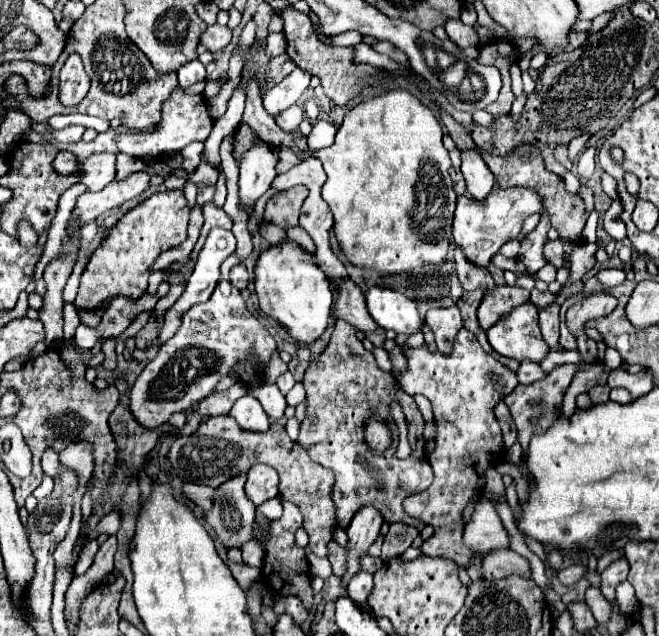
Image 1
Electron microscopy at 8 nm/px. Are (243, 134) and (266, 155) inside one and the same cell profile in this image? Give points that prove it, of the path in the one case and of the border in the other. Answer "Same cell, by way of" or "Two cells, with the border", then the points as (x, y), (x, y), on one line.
Two cells, with the border (238, 164), (241, 164), (242, 156), (245, 155), (245, 153), (249, 151), (250, 148), (254, 147), (254, 142), (256, 140)

